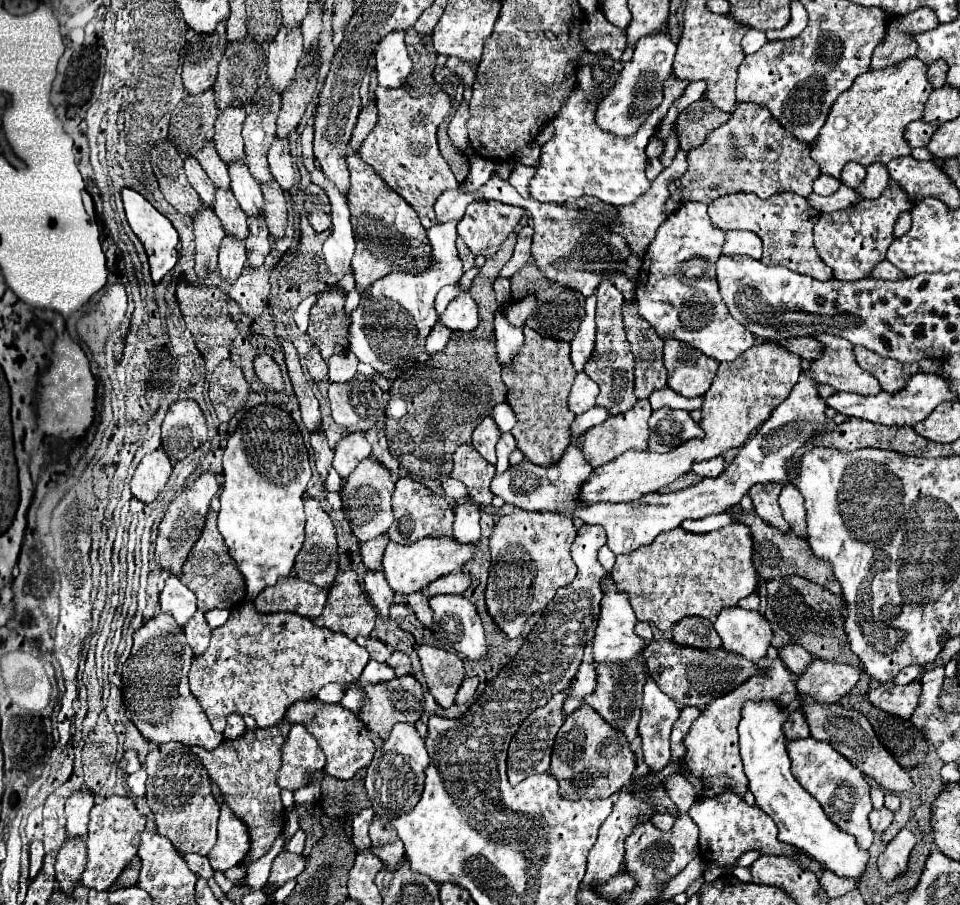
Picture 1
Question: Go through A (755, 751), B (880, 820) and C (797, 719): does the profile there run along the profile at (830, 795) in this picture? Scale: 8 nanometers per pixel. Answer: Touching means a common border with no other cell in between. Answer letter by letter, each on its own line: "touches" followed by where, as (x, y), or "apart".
A: touches (819, 802)
B: touches (869, 821)
C: touches (798, 738)

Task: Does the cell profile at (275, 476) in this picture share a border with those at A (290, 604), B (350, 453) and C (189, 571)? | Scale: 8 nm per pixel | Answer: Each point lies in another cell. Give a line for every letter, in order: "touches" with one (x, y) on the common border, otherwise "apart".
A: touches (270, 586)
B: apart
C: touches (231, 556)

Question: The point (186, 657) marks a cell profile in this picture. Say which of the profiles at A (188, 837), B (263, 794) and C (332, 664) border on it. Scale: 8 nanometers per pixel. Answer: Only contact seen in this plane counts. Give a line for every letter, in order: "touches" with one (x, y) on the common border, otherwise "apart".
A: touches (172, 741)
B: touches (207, 748)
C: touches (198, 700)

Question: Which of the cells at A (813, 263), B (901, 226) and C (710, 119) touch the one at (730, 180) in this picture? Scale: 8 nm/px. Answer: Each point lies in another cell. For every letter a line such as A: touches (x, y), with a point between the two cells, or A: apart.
A: touches (758, 195)
B: apart
C: touches (710, 133)

